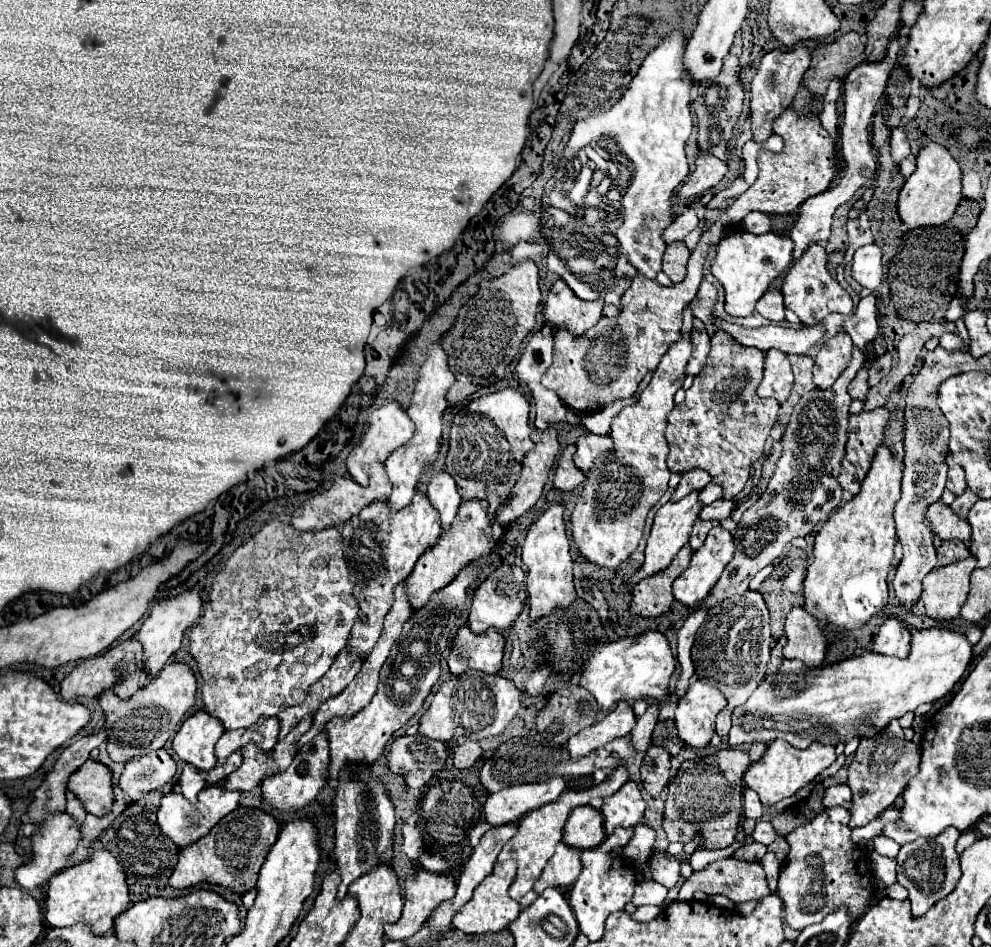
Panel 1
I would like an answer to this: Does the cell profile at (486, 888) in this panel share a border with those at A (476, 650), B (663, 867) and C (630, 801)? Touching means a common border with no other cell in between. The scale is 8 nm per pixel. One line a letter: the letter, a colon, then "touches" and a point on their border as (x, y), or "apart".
A: apart
B: apart
C: apart

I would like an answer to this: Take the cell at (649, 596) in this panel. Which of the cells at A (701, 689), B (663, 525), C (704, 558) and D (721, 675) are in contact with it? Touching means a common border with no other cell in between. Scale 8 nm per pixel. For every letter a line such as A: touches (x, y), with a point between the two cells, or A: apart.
A: apart
B: touches (663, 569)
C: touches (678, 576)
D: apart

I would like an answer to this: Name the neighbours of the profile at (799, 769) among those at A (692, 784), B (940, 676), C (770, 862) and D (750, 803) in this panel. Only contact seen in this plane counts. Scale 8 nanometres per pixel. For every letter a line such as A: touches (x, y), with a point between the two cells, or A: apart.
A: touches (744, 774)
B: touches (801, 748)
C: apart
D: touches (756, 793)

